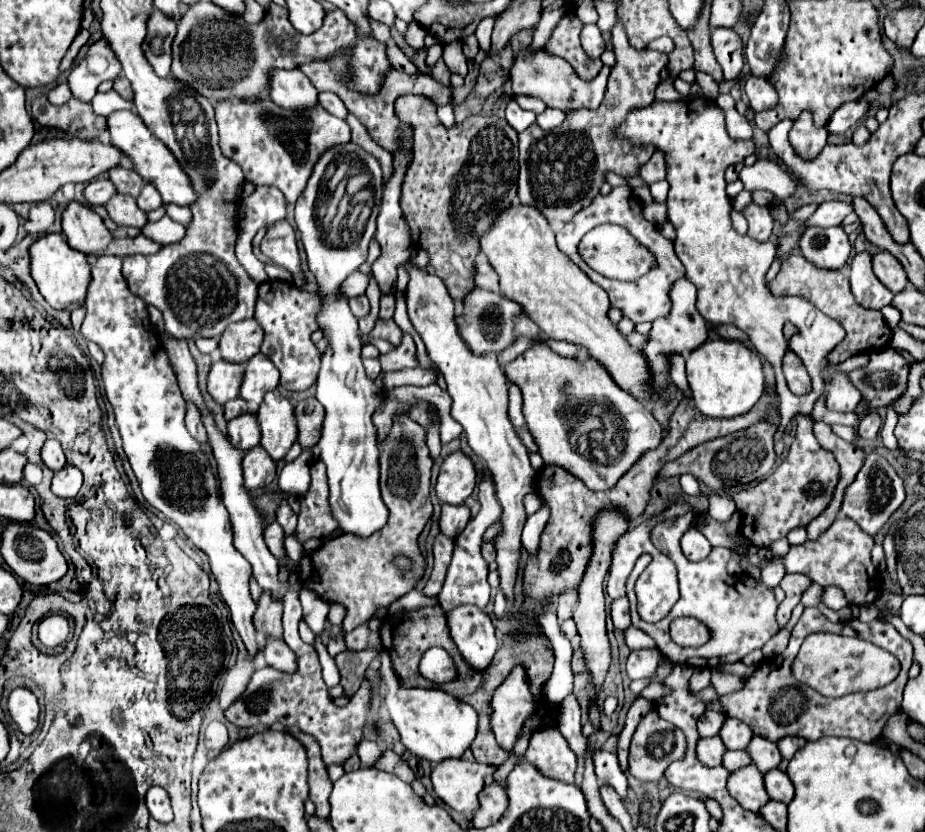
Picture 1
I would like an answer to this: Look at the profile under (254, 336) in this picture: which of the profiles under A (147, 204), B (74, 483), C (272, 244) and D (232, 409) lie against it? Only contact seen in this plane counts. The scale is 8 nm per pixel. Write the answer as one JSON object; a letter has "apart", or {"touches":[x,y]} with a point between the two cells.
{"A":"apart","B":"apart","C":"apart","D":"apart"}

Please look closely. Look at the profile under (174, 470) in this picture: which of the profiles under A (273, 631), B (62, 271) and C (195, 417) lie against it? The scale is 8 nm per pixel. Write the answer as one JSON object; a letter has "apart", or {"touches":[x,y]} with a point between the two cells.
{"A":{"touches":[253,618]},"B":{"touches":[89,286]},"C":{"touches":[187,428]}}

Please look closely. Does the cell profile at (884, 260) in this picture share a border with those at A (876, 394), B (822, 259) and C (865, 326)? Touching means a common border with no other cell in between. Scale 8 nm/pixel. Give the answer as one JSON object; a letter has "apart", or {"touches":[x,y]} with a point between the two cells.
{"A":"apart","B":"apart","C":"apart"}

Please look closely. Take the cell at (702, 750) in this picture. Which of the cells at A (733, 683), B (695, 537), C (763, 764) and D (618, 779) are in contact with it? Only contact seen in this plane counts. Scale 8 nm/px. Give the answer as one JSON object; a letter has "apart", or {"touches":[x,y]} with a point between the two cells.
{"A":"apart","B":"apart","C":"apart","D":"apart"}

